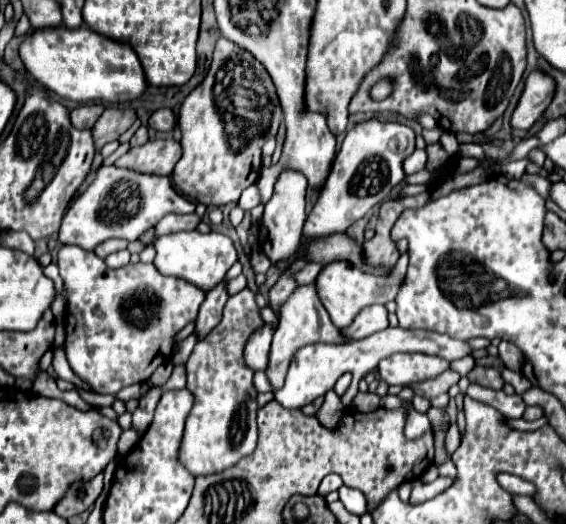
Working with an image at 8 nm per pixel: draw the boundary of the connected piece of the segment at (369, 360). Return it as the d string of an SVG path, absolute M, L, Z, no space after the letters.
M386 327L384 331L378 331L366 339L360 339L356 343L342 343L342 345L326 345L326 343L316 343L316 345L306 345L304 349L296 351L296 357L292 359L292 365L288 369L288 377L282 389L274 391L274 399L286 407L286 409L302 409L304 405L310 405L316 397L326 395L336 383L336 379L342 373L350 372L353 376L351 384L345 394L341 397L342 403L349 407L354 397L359 392L359 382L366 374L374 371L378 361L384 357L390 357L394 353L426 353L426 355L438 355L446 361L460 359L470 353L470 347L466 341L456 341L450 339L448 335L434 333L434 331L408 331L402 327Z

